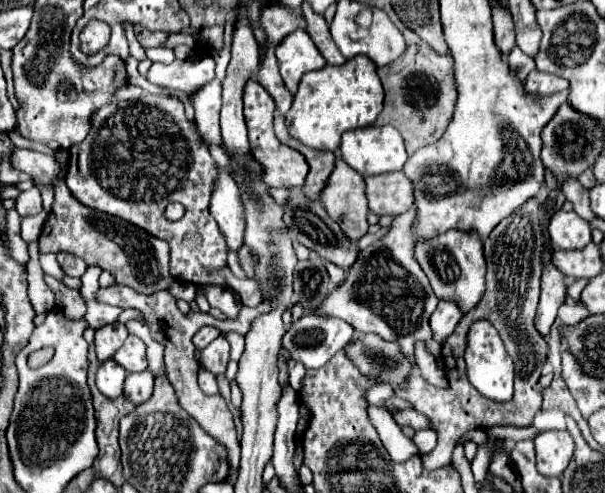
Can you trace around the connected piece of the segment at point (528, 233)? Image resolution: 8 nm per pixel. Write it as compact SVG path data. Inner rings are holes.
M531 199L525 203L517 213L503 219L491 235L483 241L485 245L485 261L487 261L487 285L481 301L465 313L459 321L455 331L451 333L449 347L441 351L443 371L449 381L449 389L437 389L429 385L419 375L409 375L403 387L395 387L395 395L413 403L417 411L427 415L437 429L437 445L431 453L423 455L423 463L427 469L434 471L451 462L453 449L457 441L467 431L479 427L495 427L495 425L515 425L515 427L529 427L533 415L541 409L541 391L537 389L537 381L541 377L541 369L545 365L549 345L547 339L535 329L535 309L539 299L539 277L541 277L541 251L543 251L543 237L539 227L539 201ZM477 319L489 319L495 329L499 331L507 353L513 357L515 363L515 395L507 403L495 403L485 399L466 376L465 331Z

